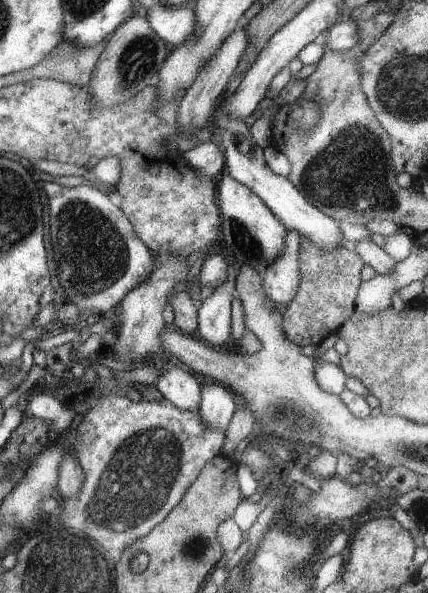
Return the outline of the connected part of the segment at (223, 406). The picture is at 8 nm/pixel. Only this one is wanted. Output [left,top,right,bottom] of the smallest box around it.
[197,383,238,432]

